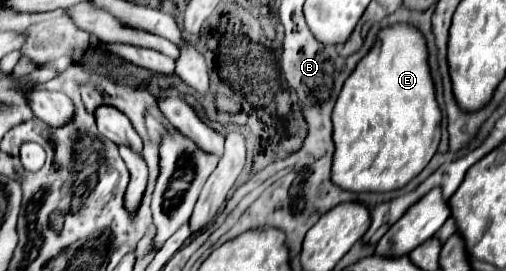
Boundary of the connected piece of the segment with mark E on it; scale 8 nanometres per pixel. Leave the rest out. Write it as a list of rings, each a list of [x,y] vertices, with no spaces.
[[[394,25],[392,29],[382,29],[378,33],[376,45],[346,79],[334,105],[334,185],[352,193],[390,193],[408,185],[430,163],[440,143],[442,113],[434,97],[434,83],[430,79],[426,57],[426,41],[416,27]]]

